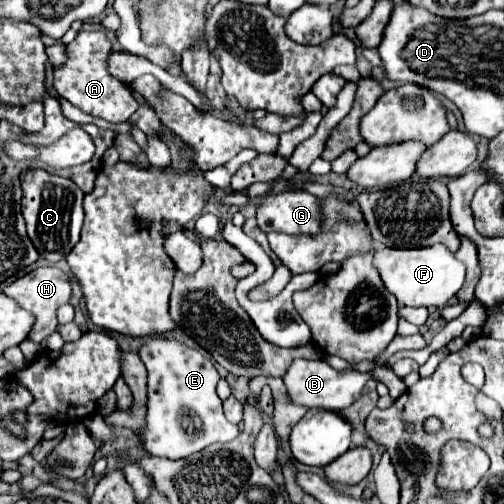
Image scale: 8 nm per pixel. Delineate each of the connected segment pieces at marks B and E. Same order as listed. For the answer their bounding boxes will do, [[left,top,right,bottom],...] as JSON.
[[284,358,370,412],[140,338,240,460]]

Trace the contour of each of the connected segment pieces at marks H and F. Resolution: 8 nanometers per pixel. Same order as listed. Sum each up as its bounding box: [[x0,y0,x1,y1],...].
[[4,268,72,342],[374,244,466,308]]

